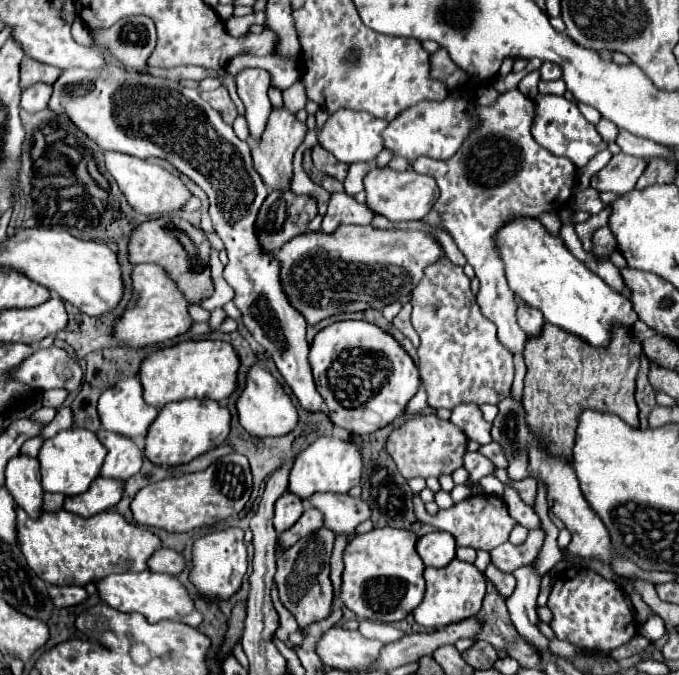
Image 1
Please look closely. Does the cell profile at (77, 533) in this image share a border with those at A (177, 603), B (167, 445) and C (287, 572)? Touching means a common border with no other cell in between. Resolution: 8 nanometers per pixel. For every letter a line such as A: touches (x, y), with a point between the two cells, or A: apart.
A: touches (122, 572)
B: apart
C: apart

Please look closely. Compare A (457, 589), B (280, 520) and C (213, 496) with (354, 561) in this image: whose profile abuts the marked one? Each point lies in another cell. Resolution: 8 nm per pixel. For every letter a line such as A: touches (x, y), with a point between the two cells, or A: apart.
A: touches (424, 590)
B: apart
C: apart

